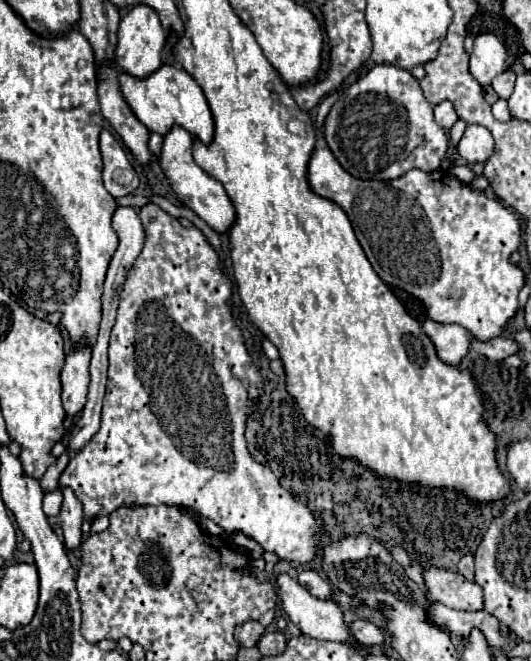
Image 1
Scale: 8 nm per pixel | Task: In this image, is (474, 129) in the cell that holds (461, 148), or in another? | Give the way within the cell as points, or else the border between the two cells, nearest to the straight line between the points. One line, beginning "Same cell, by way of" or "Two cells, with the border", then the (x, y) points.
Same cell, by way of (463, 148)

